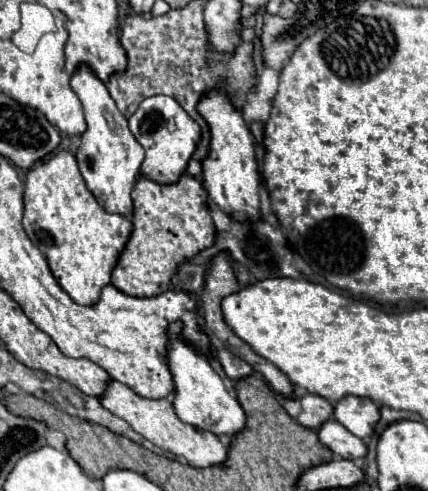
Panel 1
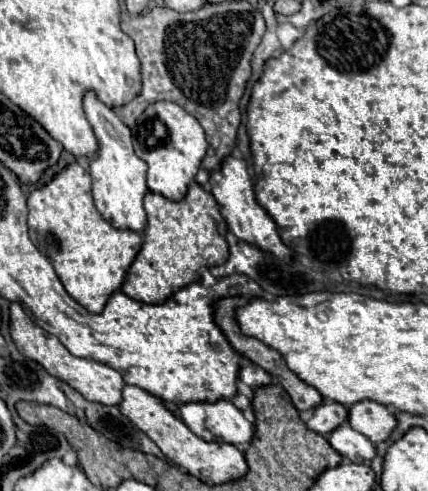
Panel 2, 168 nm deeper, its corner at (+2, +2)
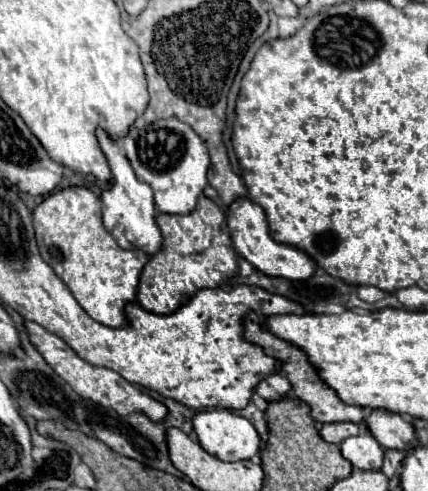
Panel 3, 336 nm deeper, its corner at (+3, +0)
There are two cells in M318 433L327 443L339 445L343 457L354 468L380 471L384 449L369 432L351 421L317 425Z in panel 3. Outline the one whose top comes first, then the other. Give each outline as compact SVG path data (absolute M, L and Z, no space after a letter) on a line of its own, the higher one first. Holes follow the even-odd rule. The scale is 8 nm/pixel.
M339 421L317 425L318 433L327 443L339 445L342 441L354 435L362 433L363 427L351 421Z
M365 429L359 435L347 437L339 444L343 457L354 468L380 471L384 460L384 449Z

